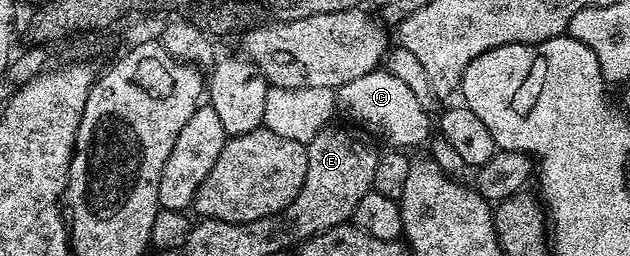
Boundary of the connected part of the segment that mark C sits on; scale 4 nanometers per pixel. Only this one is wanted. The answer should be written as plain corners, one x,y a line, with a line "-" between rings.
375,70
353,79
352,82
337,89
336,104
341,111
343,108
356,123
379,132
390,143
387,145
395,149
410,150
413,144
425,145
431,139
431,113
422,105
420,98
412,94
412,89
405,82
400,82
400,78
396,78
396,74
391,72

